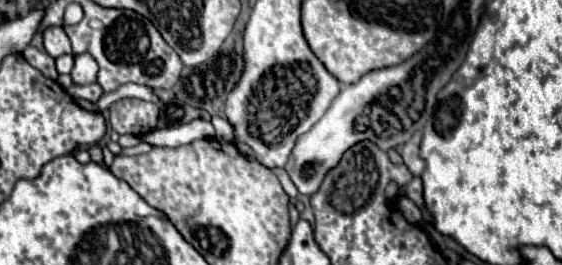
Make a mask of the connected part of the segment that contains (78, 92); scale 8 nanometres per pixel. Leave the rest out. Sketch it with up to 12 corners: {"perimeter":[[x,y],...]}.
{"perimeter":[[99,83],[71,85],[67,93],[73,99],[95,103],[103,89]]}

